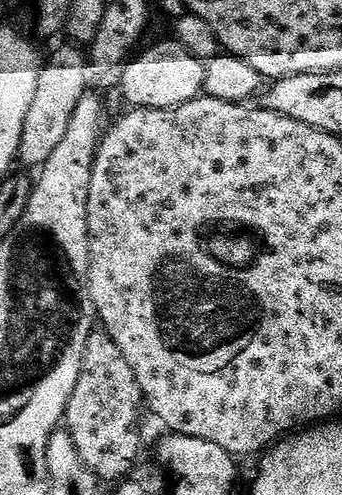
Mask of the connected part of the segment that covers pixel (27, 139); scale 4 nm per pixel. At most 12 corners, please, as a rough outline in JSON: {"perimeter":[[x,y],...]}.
{"perimeter":[[78,45],[43,62],[17,162],[41,168],[91,90]]}

